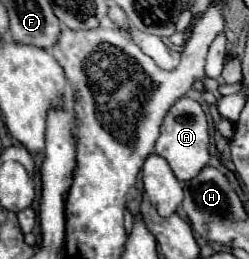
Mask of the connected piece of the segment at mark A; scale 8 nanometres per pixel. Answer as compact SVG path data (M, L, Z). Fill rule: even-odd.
M179 97L161 123L155 151L165 157L179 181L193 179L209 163L209 125L201 105L191 97Z

